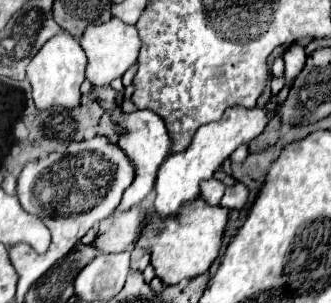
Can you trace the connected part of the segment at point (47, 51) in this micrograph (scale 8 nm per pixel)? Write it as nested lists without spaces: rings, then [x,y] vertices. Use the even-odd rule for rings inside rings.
[[[63,31],[59,33],[59,37],[51,37],[51,41],[47,41],[43,49],[39,49],[39,53],[27,65],[27,79],[31,81],[31,87],[33,87],[35,107],[37,109],[49,109],[49,107],[75,109],[81,101],[79,87],[85,81],[85,65],[87,65],[87,57],[83,53],[83,47],[73,35]]]

